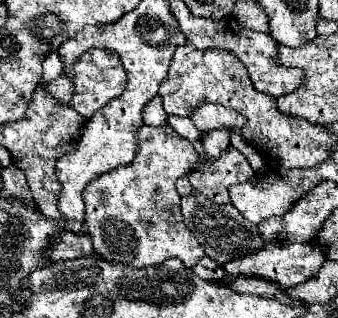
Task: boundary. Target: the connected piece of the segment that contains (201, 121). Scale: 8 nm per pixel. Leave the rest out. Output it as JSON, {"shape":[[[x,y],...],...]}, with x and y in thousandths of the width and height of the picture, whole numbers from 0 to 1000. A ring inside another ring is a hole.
{"shape":[[[607,324],[589,343],[577,343],[577,355],[565,362],[565,381],[601,418],[612,418],[624,406],[648,406],[648,399],[701,406],[701,418],[707,418],[713,399],[725,393],[725,374],[701,349],[666,343],[660,330],[630,330],[630,324]]]}

